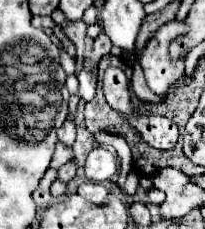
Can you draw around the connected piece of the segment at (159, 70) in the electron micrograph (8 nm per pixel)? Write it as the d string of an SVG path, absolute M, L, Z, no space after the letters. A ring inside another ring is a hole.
M173 19L173 21L165 23L165 25L161 25L161 27L155 31L155 35L147 41L147 45L145 45L143 51L135 51L137 61L139 61L139 65L141 65L143 73L145 73L147 85L149 85L149 89L151 89L155 95L167 93L167 89L183 75L183 69L185 69L183 61L185 61L185 57L183 57L181 61L171 61L171 57L169 57L169 45L171 45L171 41L175 41L175 39L181 37L183 33L187 33L187 25L185 25L183 21L175 21L175 19Z

